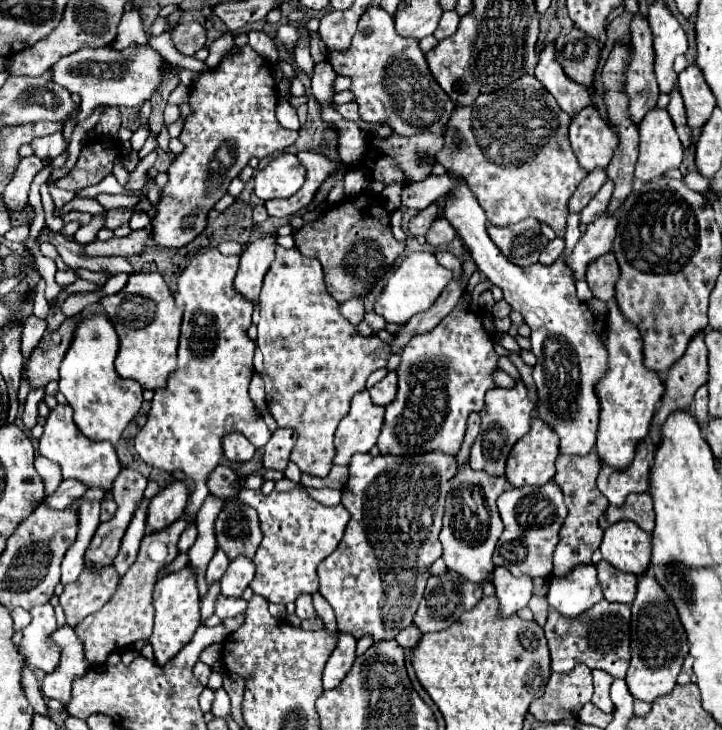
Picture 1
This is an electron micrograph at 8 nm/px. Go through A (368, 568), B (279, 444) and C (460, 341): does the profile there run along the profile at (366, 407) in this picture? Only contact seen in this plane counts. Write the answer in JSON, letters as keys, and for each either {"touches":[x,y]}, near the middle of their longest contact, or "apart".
{"A":{"touches":[355,454]},"B":"apart","C":{"touches":[381,426]}}

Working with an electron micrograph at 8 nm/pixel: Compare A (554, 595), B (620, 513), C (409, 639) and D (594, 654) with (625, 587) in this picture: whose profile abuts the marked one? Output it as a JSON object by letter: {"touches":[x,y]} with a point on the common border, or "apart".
{"A":{"touches":[598,581]},"B":"apart","C":"apart","D":{"touches":[615,602]}}

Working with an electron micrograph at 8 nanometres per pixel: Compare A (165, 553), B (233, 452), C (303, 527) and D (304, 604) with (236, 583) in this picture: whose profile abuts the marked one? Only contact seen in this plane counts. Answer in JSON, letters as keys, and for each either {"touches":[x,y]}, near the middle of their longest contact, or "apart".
{"A":"apart","B":"apart","C":{"touches":[254,573]},"D":"apart"}

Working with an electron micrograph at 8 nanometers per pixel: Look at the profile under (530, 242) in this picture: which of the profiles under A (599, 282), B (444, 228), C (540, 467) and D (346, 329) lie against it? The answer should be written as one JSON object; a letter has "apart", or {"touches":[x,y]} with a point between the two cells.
{"A":"apart","B":"apart","C":"apart","D":"apart"}

